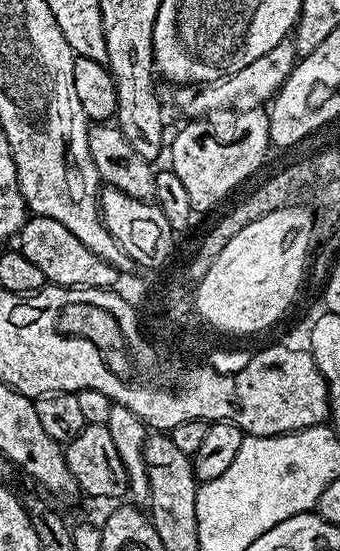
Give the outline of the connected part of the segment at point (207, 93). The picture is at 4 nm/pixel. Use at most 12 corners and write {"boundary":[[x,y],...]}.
{"boundary":[[291,39],[227,80],[180,86],[185,117],[268,102],[296,66]]}

